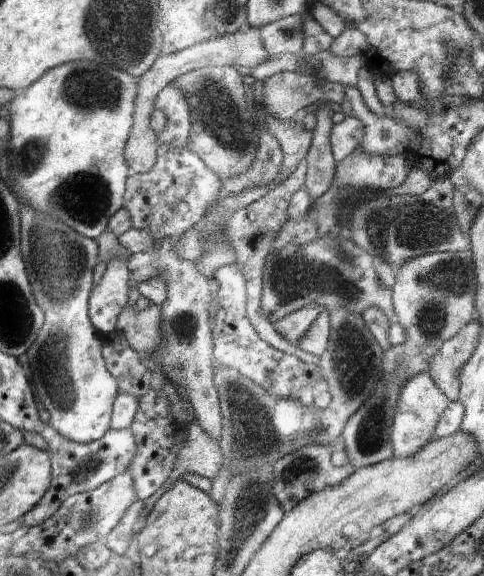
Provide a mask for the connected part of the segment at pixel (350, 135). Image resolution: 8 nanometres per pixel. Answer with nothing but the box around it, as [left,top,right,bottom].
[330,115,363,162]

